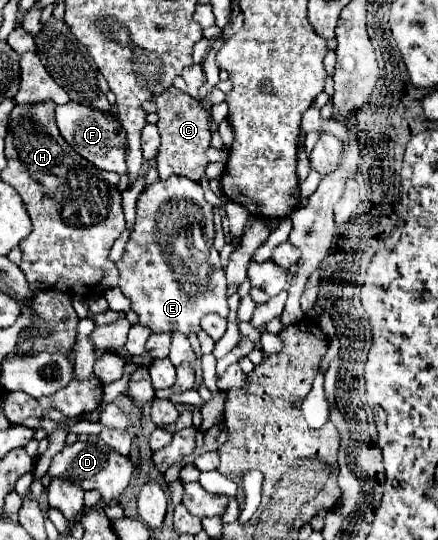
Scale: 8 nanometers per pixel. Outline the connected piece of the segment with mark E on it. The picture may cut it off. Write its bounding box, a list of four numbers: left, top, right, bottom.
[117,175,229,333]

